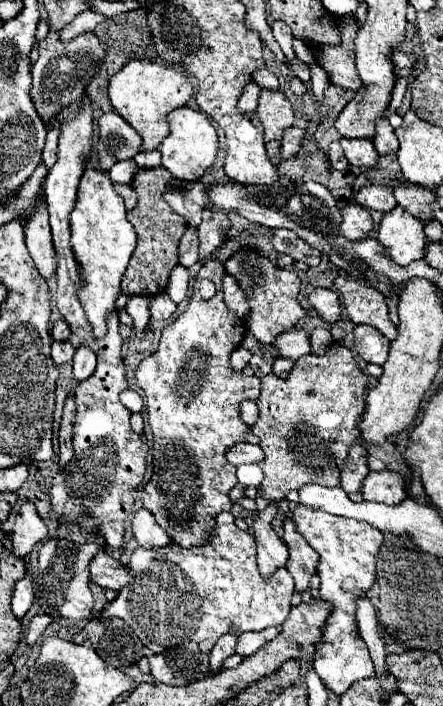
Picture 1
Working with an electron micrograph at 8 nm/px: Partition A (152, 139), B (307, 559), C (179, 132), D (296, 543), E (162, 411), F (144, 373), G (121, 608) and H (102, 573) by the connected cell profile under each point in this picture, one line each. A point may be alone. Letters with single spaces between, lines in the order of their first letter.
A
B D
C
E F
G
H

